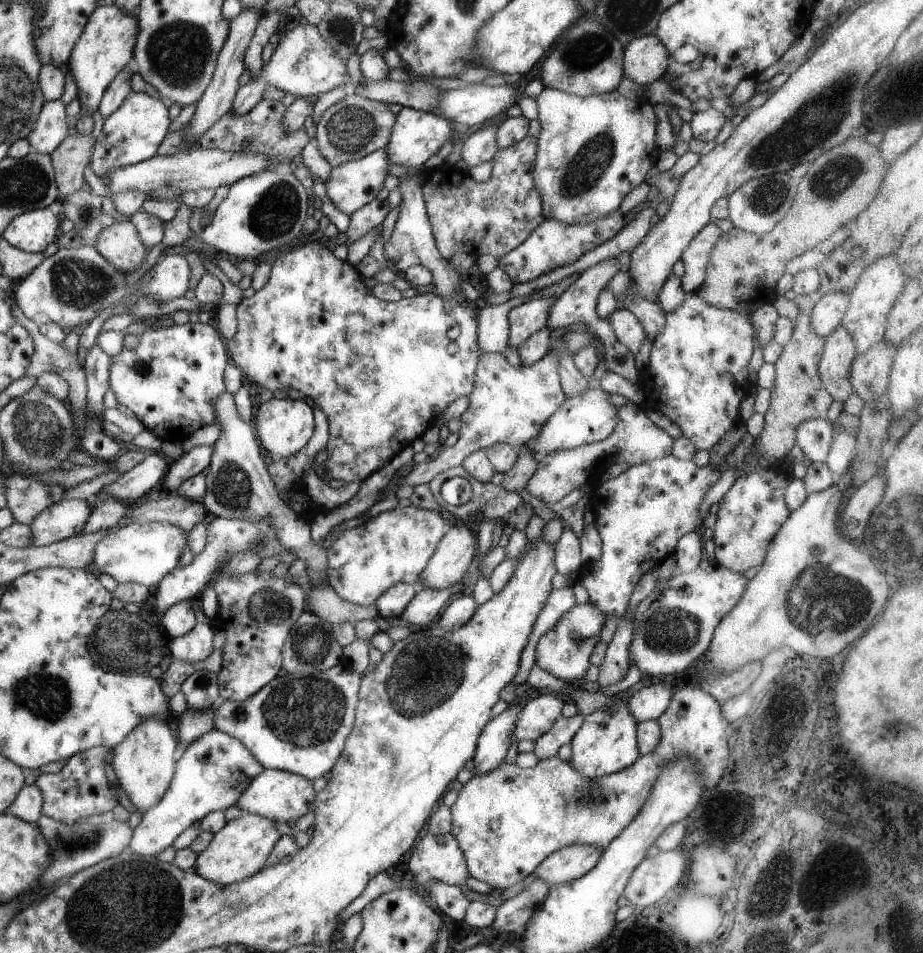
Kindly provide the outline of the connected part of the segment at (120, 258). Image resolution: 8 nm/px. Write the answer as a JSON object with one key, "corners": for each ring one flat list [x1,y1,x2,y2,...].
{"corners":[[130,220,104,228,96,238,95,248,116,270,124,274,139,269,150,252,146,244,142,244,136,226]]}

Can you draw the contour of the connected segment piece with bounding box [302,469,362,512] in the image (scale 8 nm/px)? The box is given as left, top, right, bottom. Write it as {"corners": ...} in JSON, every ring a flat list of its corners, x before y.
{"corners":[[314,469,308,473,304,472,302,482,311,500,325,512,333,511,346,504,362,486,362,480,360,480,360,482,345,483,341,488,331,488,315,473]]}

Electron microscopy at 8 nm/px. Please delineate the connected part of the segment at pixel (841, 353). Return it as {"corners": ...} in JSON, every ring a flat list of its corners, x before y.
{"corners":[[840,324,825,339,824,350,818,362,818,374,826,392,841,404,854,390,850,382,850,372,856,357,856,344,844,324]]}

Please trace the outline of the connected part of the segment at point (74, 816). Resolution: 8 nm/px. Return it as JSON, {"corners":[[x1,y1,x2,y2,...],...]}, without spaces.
{"corners":[[104,746,92,747,66,759,58,773,41,773,34,785,40,789,44,798,42,815,71,825,80,820,95,821,104,813,114,810,119,802,110,790,110,770,105,761,109,753,110,749]]}

